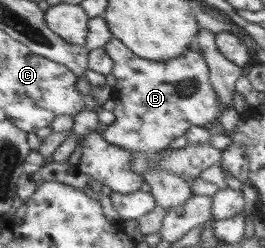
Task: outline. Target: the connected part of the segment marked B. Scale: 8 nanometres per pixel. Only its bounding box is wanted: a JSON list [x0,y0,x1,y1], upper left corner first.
[100,37,218,153]

